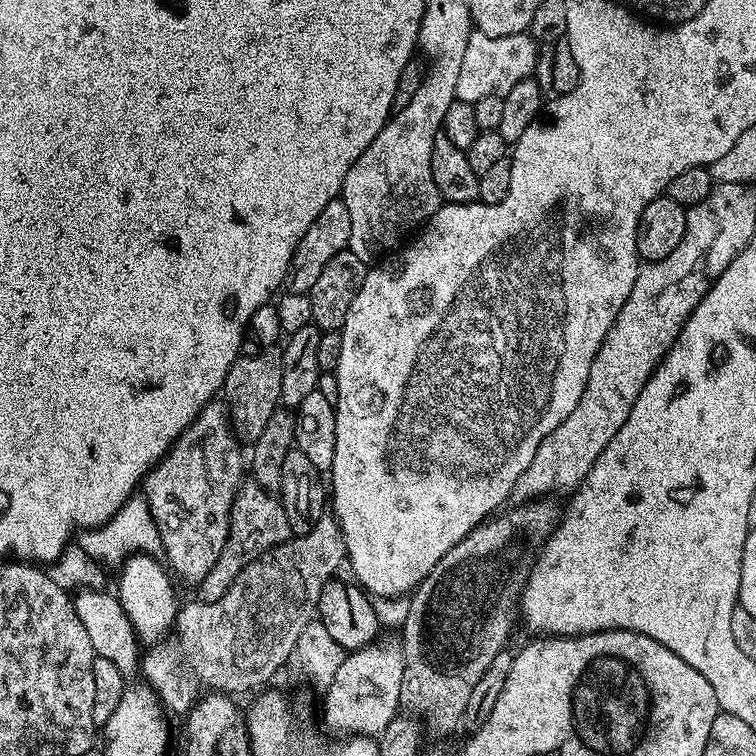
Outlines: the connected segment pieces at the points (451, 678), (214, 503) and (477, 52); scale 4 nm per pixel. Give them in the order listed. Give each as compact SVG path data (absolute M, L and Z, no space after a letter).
M552 498L529 500L527 504L509 507L485 520L473 532L466 534L462 542L454 545L411 593L412 601L407 601L408 613L402 627L405 669L400 708L413 717L422 718L429 737L448 736L455 728L461 727L466 702L475 684L482 679L482 674L486 674L494 657L505 651L507 644L504 643L512 627L518 624L520 596L524 593L528 575L544 543L560 523L562 508L554 501Z
M217 398L200 411L190 426L186 426L184 433L172 443L171 450L142 481L142 495L160 531L163 559L177 577L180 575L192 586L200 585L202 578L210 574L214 562L218 562L218 556L222 554L222 546L226 546L234 498L240 493L240 485L246 476L246 456L240 453L240 448L241 441L236 439L232 422L228 419L228 405Z
M473 30L466 42L466 55L462 58L462 71L458 73L457 100L477 104L482 98L504 96L510 86L529 79L536 68L536 51L538 45L531 35L519 32L502 38L490 38Z

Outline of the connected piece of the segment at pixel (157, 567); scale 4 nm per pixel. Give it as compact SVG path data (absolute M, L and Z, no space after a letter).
M137 554L124 561L118 574L120 574L118 595L122 610L126 610L126 618L130 618L137 637L145 645L159 645L163 641L160 639L167 632L169 635L173 631L178 611L176 588L172 585L173 577L170 575L169 569L155 555Z

